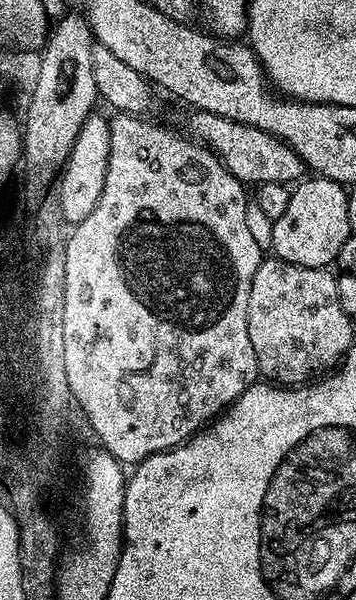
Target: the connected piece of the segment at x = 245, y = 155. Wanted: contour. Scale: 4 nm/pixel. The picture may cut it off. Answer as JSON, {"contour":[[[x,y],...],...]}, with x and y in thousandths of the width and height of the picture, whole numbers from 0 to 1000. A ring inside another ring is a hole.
{"contour":[[[565,185],[537,190],[531,220],[565,240],[587,245],[624,268],[624,277],[669,302],[722,312],[742,305],[815,308],[851,300],[854,277],[843,258],[831,258],[831,252],[820,252],[820,245],[801,242],[781,228],[753,225],[747,218],[730,218],[705,208],[629,198],[618,192]]]}

